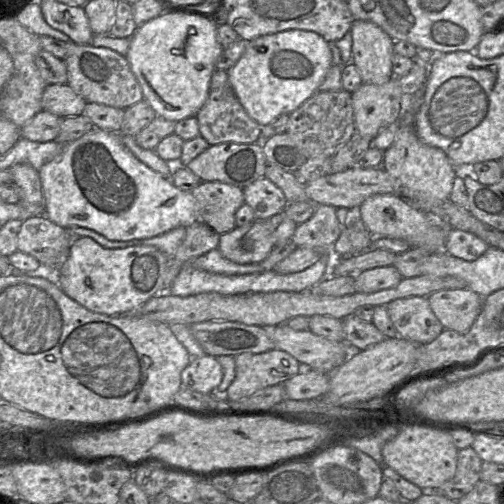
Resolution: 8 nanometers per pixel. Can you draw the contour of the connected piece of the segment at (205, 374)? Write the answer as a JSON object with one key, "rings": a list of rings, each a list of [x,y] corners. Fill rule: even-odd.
{"rings":[[[211,355],[192,358],[181,372],[181,387],[203,394],[219,386],[223,379],[223,369],[217,358]]]}

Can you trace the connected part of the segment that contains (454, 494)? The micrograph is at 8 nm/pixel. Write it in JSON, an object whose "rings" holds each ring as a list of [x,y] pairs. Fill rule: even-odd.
{"rings":[[[472,447],[458,452],[457,469],[454,477],[441,486],[433,489],[423,489],[424,495],[438,495],[458,501],[468,494],[480,481],[483,461]]]}

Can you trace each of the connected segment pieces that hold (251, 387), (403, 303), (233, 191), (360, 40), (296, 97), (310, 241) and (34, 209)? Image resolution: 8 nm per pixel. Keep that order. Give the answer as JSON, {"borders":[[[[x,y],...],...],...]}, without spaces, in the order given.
{"borders":[[[[278,349],[240,354],[235,357],[235,378],[226,390],[228,399],[238,401],[265,387],[283,384],[302,369],[292,355]]],[[[428,297],[395,299],[386,308],[398,336],[415,344],[430,343],[444,329],[431,309]]],[[[202,181],[191,193],[198,205],[199,220],[219,235],[236,227],[235,213],[245,203],[243,189],[218,181]]],[[[354,20],[350,32],[352,34],[352,62],[358,68],[362,82],[381,85],[394,77],[392,57],[395,53],[395,41],[378,25],[367,20]]],[[[293,29],[248,41],[244,54],[226,73],[247,114],[265,126],[282,114],[292,113],[315,94],[332,65],[329,43],[321,35]]],[[[316,205],[313,215],[297,225],[292,240],[297,247],[324,249],[328,252],[337,241],[341,230],[335,207]]],[[[27,163],[15,164],[9,169],[12,175],[12,182],[19,189],[21,200],[18,203],[22,204],[32,217],[45,215],[45,199],[38,170]]]]}

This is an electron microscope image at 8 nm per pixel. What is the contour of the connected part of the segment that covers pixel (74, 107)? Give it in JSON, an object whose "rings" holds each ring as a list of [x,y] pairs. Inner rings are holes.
{"rings":[[[67,83],[47,85],[42,96],[42,111],[63,118],[81,115],[86,104]]]}

